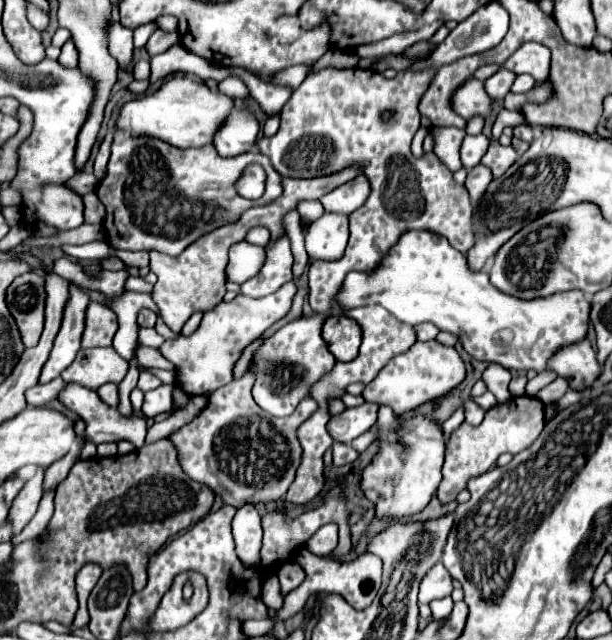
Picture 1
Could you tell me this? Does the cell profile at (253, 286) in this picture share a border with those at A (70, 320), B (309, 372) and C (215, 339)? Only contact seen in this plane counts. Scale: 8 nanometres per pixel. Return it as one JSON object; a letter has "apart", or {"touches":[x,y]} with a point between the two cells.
{"A":"apart","B":"apart","C":{"touches":[265,295]}}

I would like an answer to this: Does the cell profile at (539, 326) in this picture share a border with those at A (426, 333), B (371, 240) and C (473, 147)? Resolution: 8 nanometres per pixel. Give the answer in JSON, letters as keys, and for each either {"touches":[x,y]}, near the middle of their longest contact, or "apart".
{"A":{"touches":[429,322]},"B":{"touches":[391,250]},"C":"apart"}

